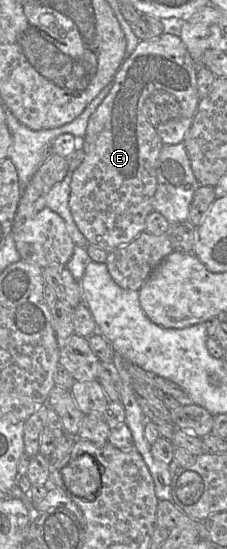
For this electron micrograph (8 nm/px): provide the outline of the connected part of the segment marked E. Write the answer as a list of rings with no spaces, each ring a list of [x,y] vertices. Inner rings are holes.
[[[165,32],[157,38],[139,41],[135,50],[127,55],[109,92],[88,121],[83,140],[85,158],[73,172],[69,206],[73,219],[89,245],[110,253],[134,240],[145,231],[148,215],[153,211],[157,186],[156,163],[163,145],[183,143],[197,112],[200,98],[197,93],[198,65],[190,56],[178,34]],[[155,91],[172,94],[181,107],[181,116],[170,119],[155,128],[146,115],[145,102]]]

